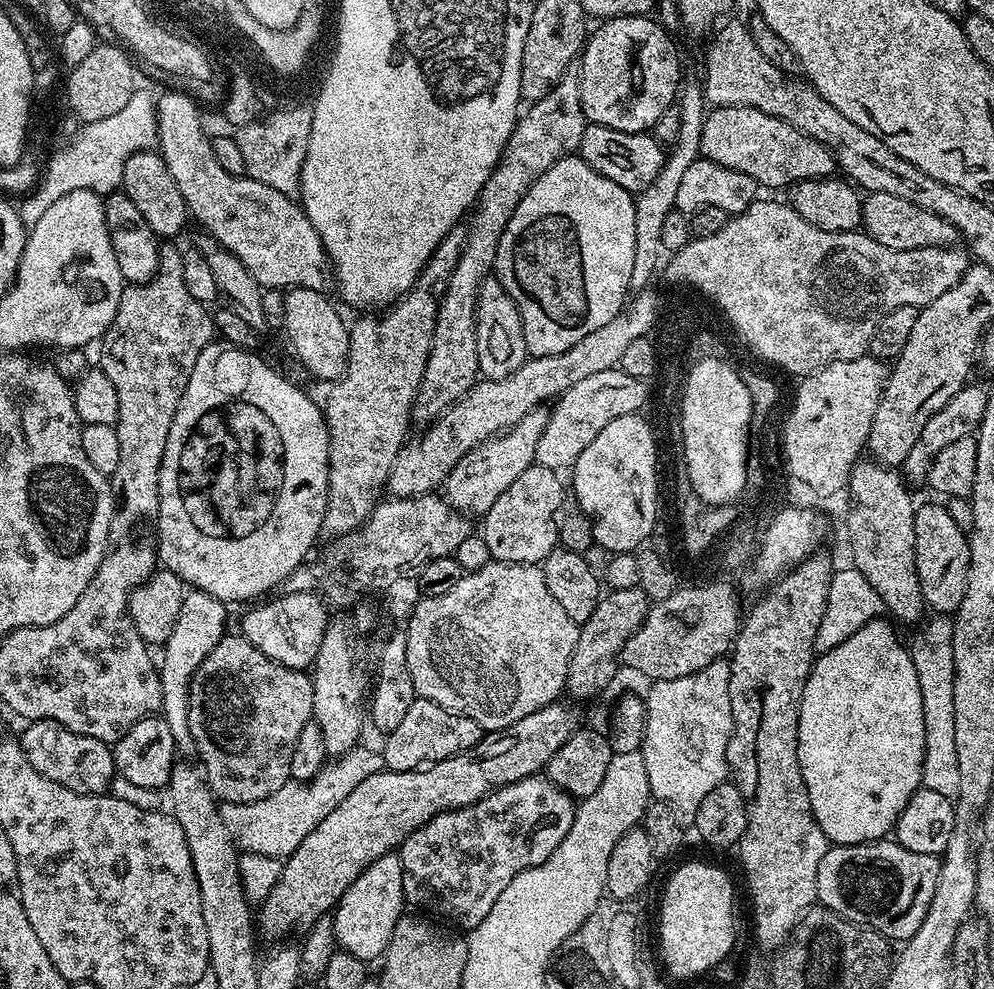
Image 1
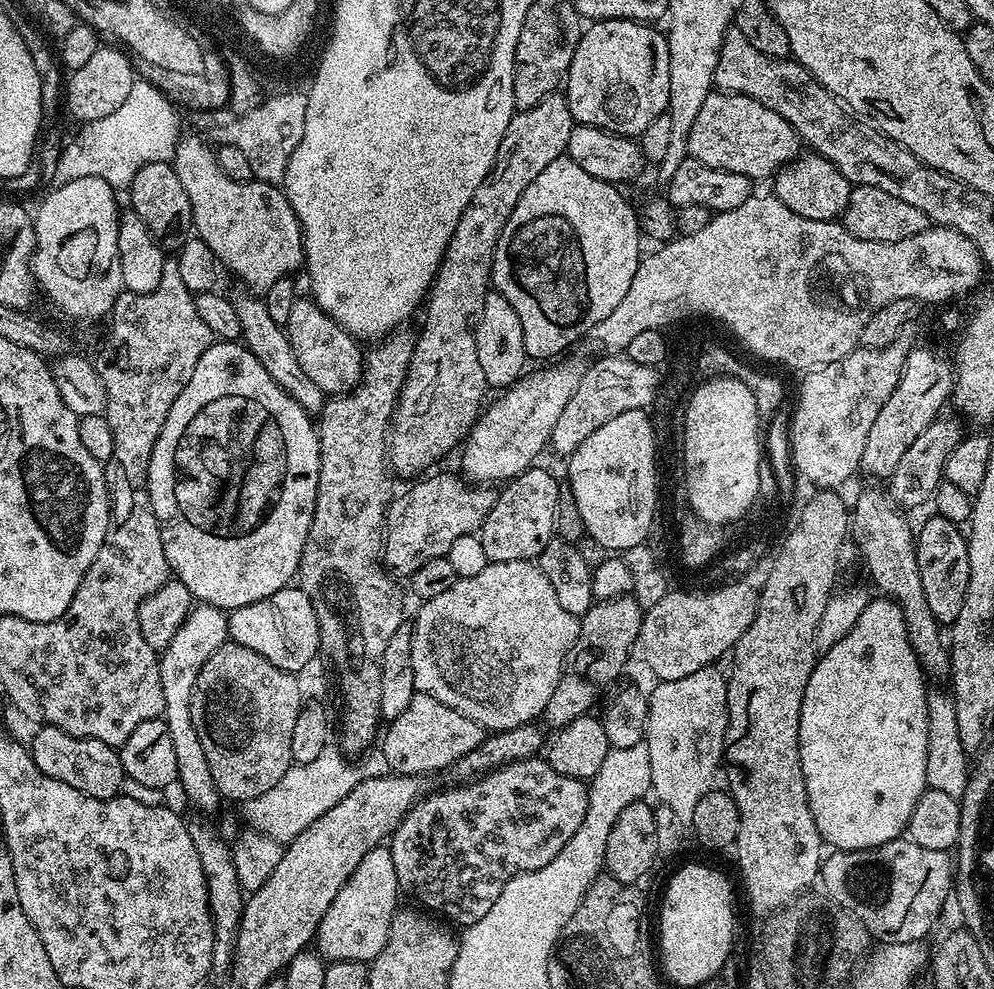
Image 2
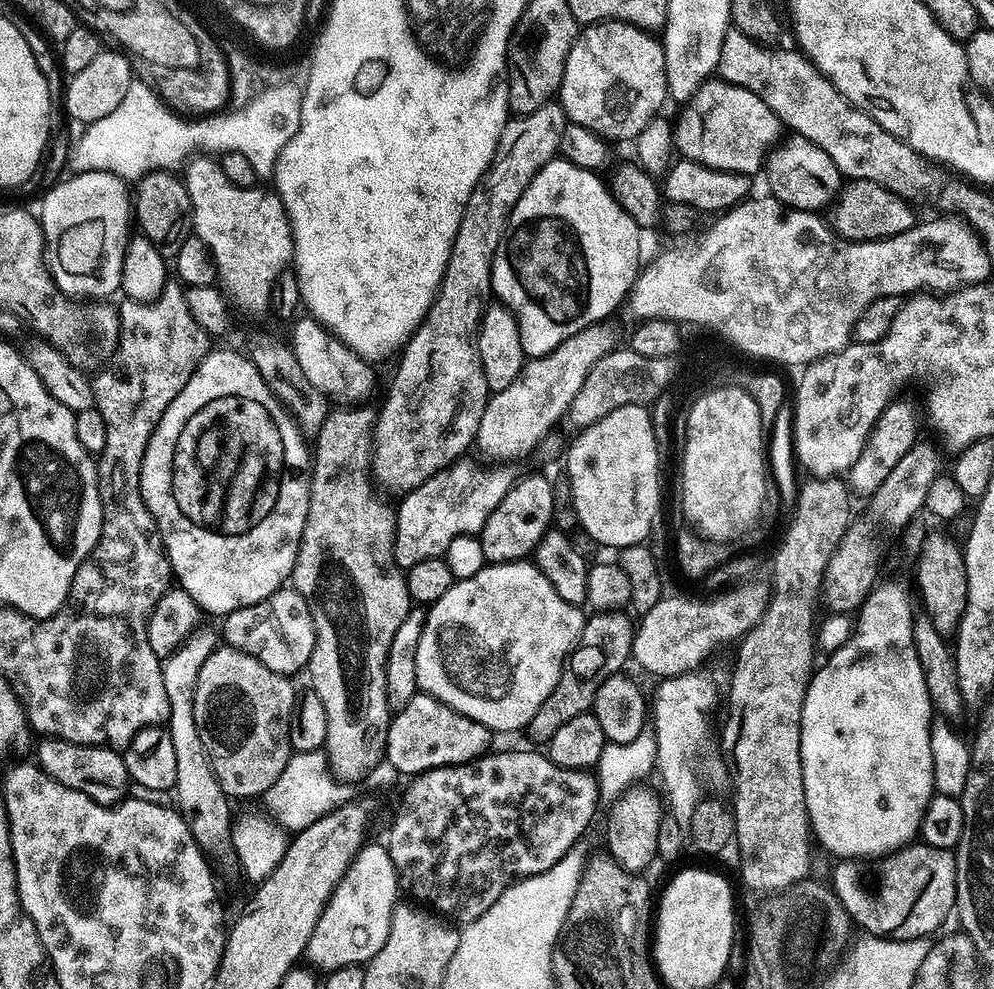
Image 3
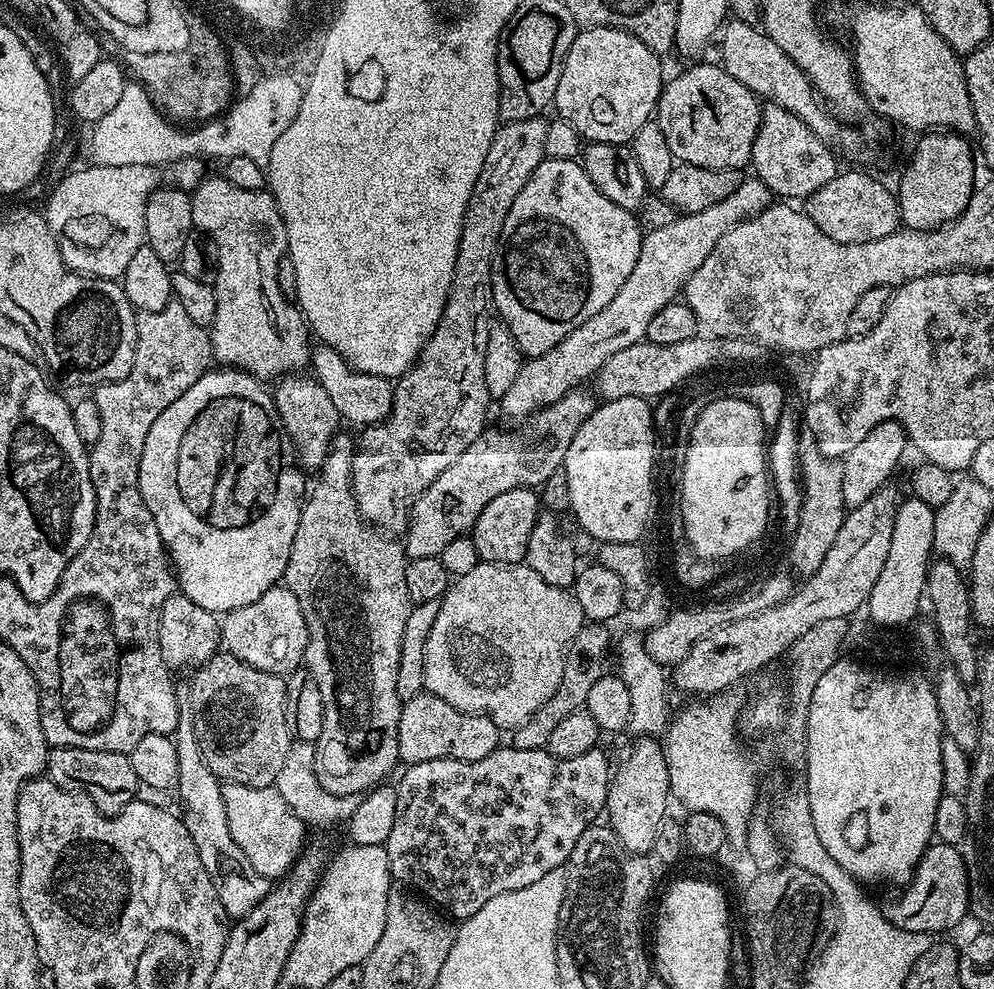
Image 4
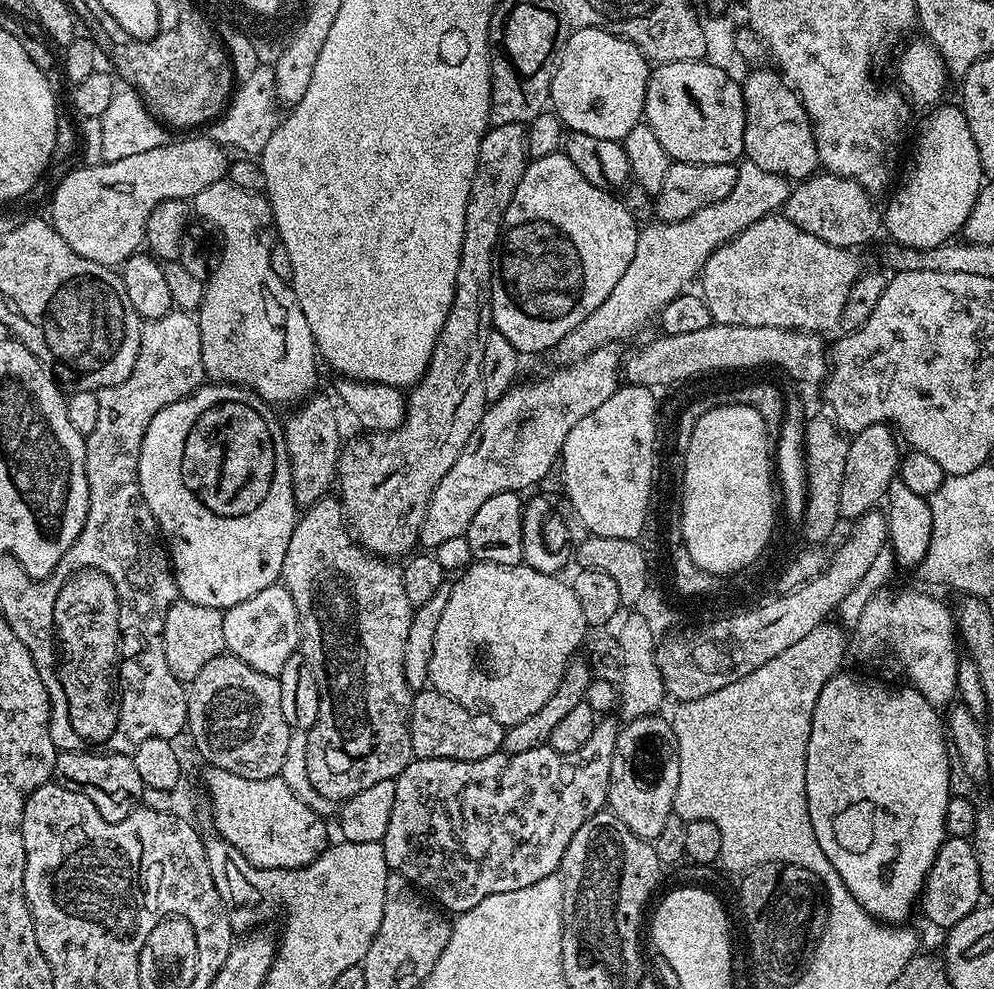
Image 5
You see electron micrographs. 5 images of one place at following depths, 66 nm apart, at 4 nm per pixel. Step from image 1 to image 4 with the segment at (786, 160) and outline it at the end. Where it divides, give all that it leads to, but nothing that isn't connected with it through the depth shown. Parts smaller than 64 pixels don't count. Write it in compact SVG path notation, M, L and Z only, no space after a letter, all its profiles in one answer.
M696 62L685 72L680 72L676 77L669 79L665 83L664 87L660 89L660 97L656 103L656 110L654 113L654 119L657 126L662 130L663 137L666 138L666 146L670 146L670 154L673 161L681 164L689 164L690 166L702 166L703 168L735 168L737 170L743 169L743 164L747 165L752 159L752 147L754 146L754 138L758 134L760 129L760 114L762 111L761 101L756 95L751 92L746 86L742 86L742 82L738 82L738 78L734 78L730 75L723 66L719 63L713 62L713 64L700 64L704 62Z

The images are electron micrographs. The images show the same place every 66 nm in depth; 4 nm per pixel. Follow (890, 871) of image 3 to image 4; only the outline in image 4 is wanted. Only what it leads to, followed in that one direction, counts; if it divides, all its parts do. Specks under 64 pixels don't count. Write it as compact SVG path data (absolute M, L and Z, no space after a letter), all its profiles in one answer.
M933 842L922 854L907 881L904 893L890 911L890 920L904 931L937 934L952 928L968 911L968 868L957 845Z

